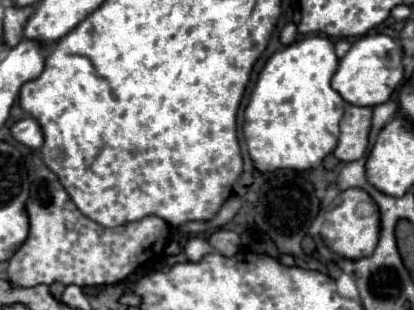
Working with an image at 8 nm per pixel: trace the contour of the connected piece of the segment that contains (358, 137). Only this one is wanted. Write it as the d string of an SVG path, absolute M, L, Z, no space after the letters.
M348 104L340 122L340 138L334 156L342 162L360 160L368 148L370 128L372 128L372 108Z

